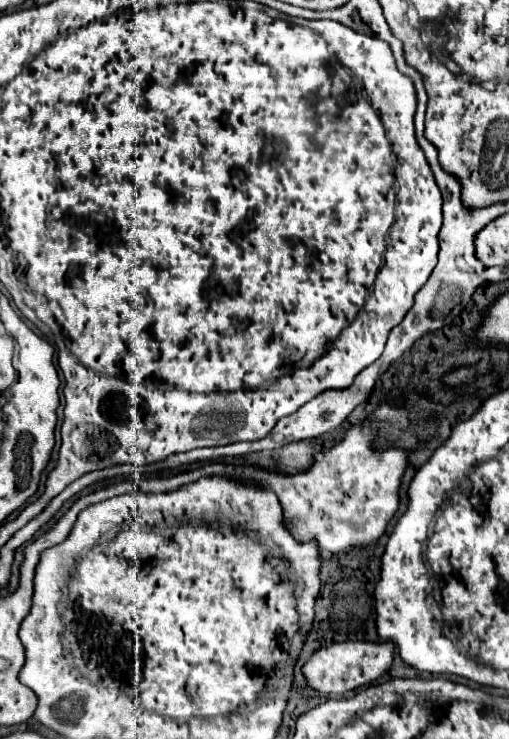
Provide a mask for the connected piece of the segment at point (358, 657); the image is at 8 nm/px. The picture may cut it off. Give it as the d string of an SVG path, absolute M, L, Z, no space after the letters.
M369 640L337 642L315 652L305 662L303 674L309 686L313 686L315 690L325 692L325 694L343 694L381 678L393 664L393 650L395 646L391 642L369 642Z

